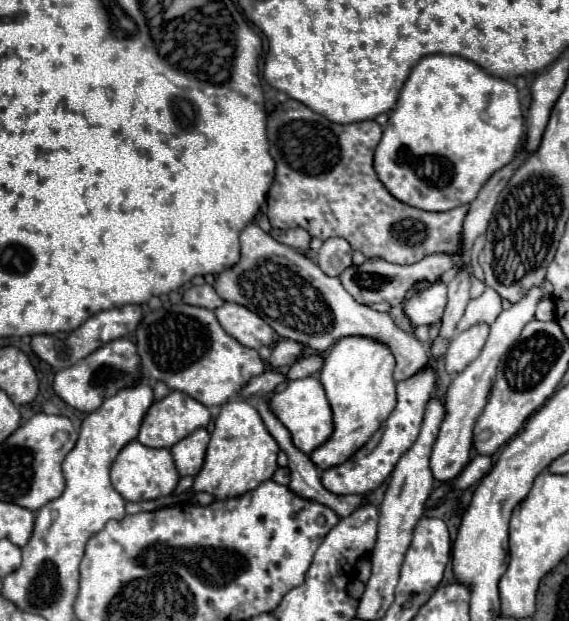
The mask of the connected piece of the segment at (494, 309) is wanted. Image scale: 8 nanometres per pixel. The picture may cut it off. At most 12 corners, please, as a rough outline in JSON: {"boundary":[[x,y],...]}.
{"boundary":[[491,287],[469,301],[457,329],[491,325],[501,297]]}

